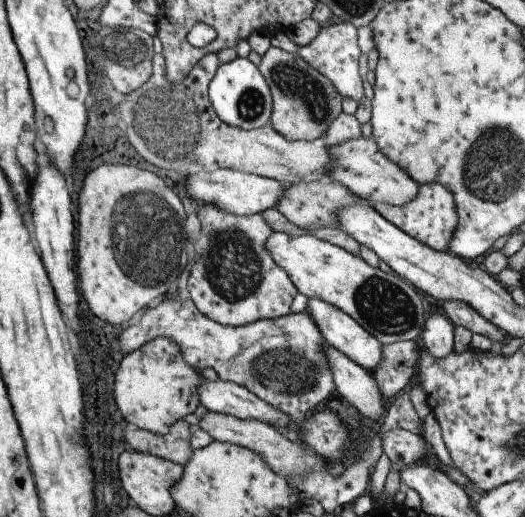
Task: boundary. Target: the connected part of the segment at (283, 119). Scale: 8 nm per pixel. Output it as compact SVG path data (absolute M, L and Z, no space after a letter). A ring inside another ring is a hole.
M271 46L262 55L258 68L271 90L272 114L269 123L287 141L319 139L343 112L342 97L333 87L333 83L311 67L297 52Z

